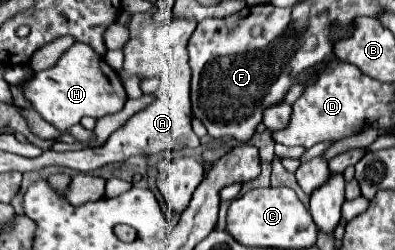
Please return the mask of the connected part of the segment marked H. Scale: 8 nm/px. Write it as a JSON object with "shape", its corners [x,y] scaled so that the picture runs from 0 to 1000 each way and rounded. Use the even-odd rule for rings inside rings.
{"shape":[[[190,172],[139,260],[139,372],[134,316],[124,292],[99,292],[99,332],[58,332],[53,364],[63,396],[78,412],[84,444],[94,444],[119,492],[129,492],[149,524],[175,524],[205,468],[266,468],[271,452],[301,452],[322,404],[322,372],[301,300],[266,252],[256,220],[246,220],[230,188],[210,172]],[[104,364],[104,372],[94,372]]]}

